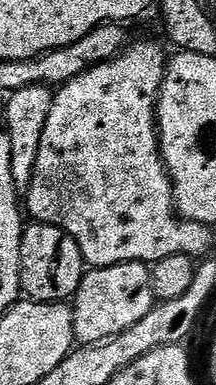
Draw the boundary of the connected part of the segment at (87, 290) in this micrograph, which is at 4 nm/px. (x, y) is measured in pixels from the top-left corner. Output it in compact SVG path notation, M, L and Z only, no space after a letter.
M126 261L104 269L88 268L71 305L71 314L75 320L75 340L80 346L97 345L101 341L121 335L121 331L133 327L133 323L141 323L141 319L145 319L145 315L149 315L149 311L156 304L157 298L151 286L151 269L144 262Z

